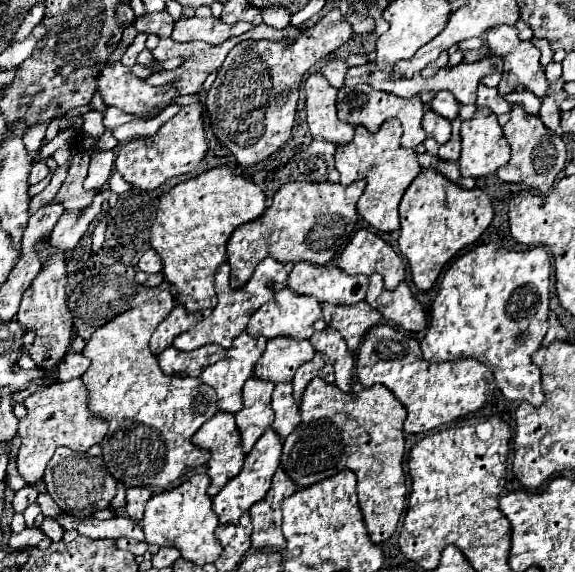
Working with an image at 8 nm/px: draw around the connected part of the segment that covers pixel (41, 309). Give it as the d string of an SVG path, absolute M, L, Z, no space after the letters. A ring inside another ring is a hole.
M43 239L37 241L35 245L39 261L41 261L41 271L35 275L31 287L23 293L21 299L21 307L17 313L17 321L19 325L27 331L31 329L35 333L35 343L31 347L31 359L37 363L39 369L47 369L47 367L55 367L61 363L61 359L65 357L67 345L71 341L71 333L73 333L73 323L71 323L71 313L67 311L65 299L67 299L67 261L65 261L65 253L55 249L51 245L51 239Z

